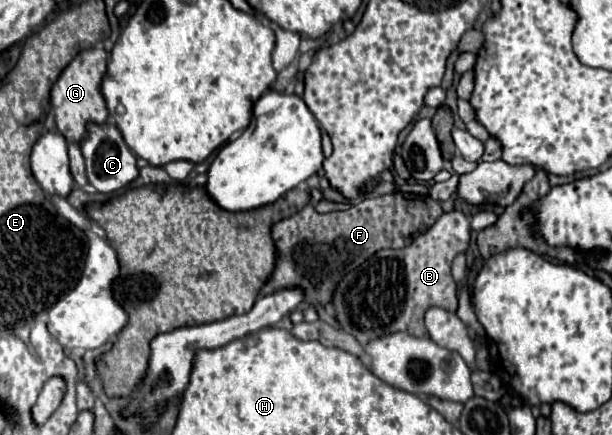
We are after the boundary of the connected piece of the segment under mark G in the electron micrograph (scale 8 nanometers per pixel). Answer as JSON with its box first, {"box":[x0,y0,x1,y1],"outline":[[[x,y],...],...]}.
{"box":[51,45,109,143],"outline":[[[95,45],[91,49],[79,51],[75,59],[63,69],[55,85],[51,87],[51,107],[55,113],[55,123],[57,131],[65,135],[67,141],[79,143],[85,137],[85,125],[89,121],[95,123],[105,123],[109,117],[105,99],[101,95],[101,81],[107,71],[107,53],[103,47]]]}

